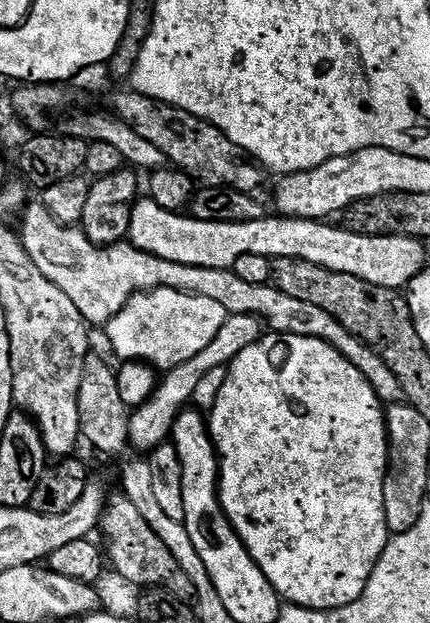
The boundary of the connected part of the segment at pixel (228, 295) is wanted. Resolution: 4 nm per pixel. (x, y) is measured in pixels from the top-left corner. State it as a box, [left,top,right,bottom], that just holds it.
[19,201,405,405]

